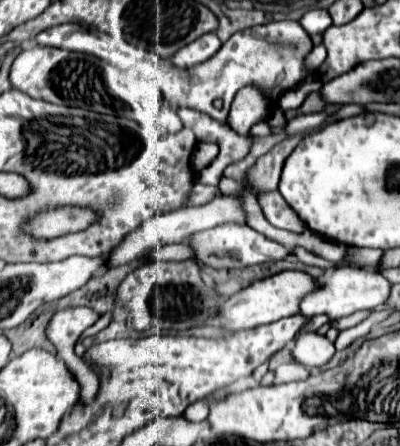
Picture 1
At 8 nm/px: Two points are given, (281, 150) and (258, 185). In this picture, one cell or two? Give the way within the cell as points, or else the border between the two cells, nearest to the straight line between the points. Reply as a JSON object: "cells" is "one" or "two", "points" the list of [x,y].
{"cells":"one","points":[[271,180]]}

